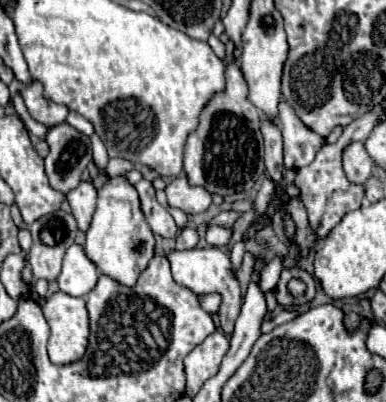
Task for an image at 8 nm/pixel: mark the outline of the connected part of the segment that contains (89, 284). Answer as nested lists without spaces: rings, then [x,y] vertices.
[[[73,244],[63,258],[63,268],[57,278],[59,290],[69,296],[85,296],[95,288],[97,280],[99,270],[95,264],[91,264],[91,260],[87,260],[83,248]]]

